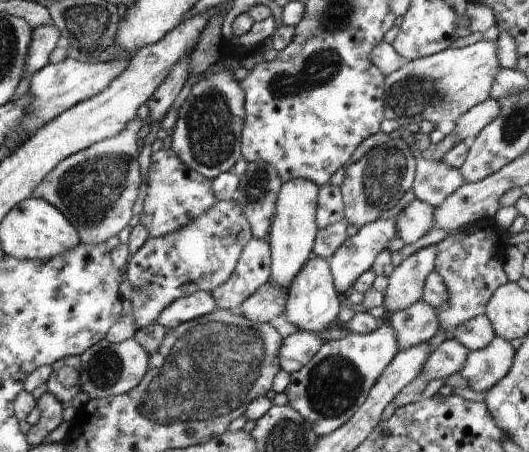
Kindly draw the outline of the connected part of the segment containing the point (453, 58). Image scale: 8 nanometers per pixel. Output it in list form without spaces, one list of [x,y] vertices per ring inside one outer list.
[[[483,39],[464,48],[449,48],[428,57],[404,62],[395,72],[385,77],[382,102],[384,118],[397,120],[404,127],[408,124],[419,124],[423,120],[429,120],[434,124],[443,122],[443,120],[445,122],[457,122],[462,114],[490,96],[495,73],[501,67],[495,50],[497,50],[497,42],[487,42]]]

